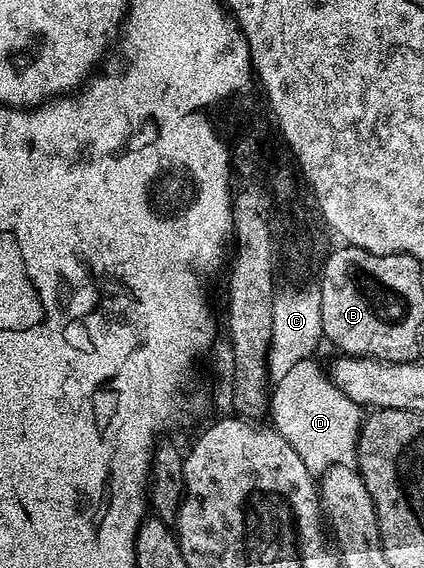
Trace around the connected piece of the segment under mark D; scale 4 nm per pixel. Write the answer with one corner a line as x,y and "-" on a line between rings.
313,359
296,362
292,370
284,374
284,378
276,381
268,396
268,416
269,419
274,419
271,420
272,427
286,439
292,450
296,450
296,454
300,454
300,462
304,462
308,471
311,474
321,474
335,465
350,466
355,463
358,454
358,432
362,428
364,412
356,402
352,402
352,398
348,398
348,394
336,387
324,371
323,365
321,368
314,363

